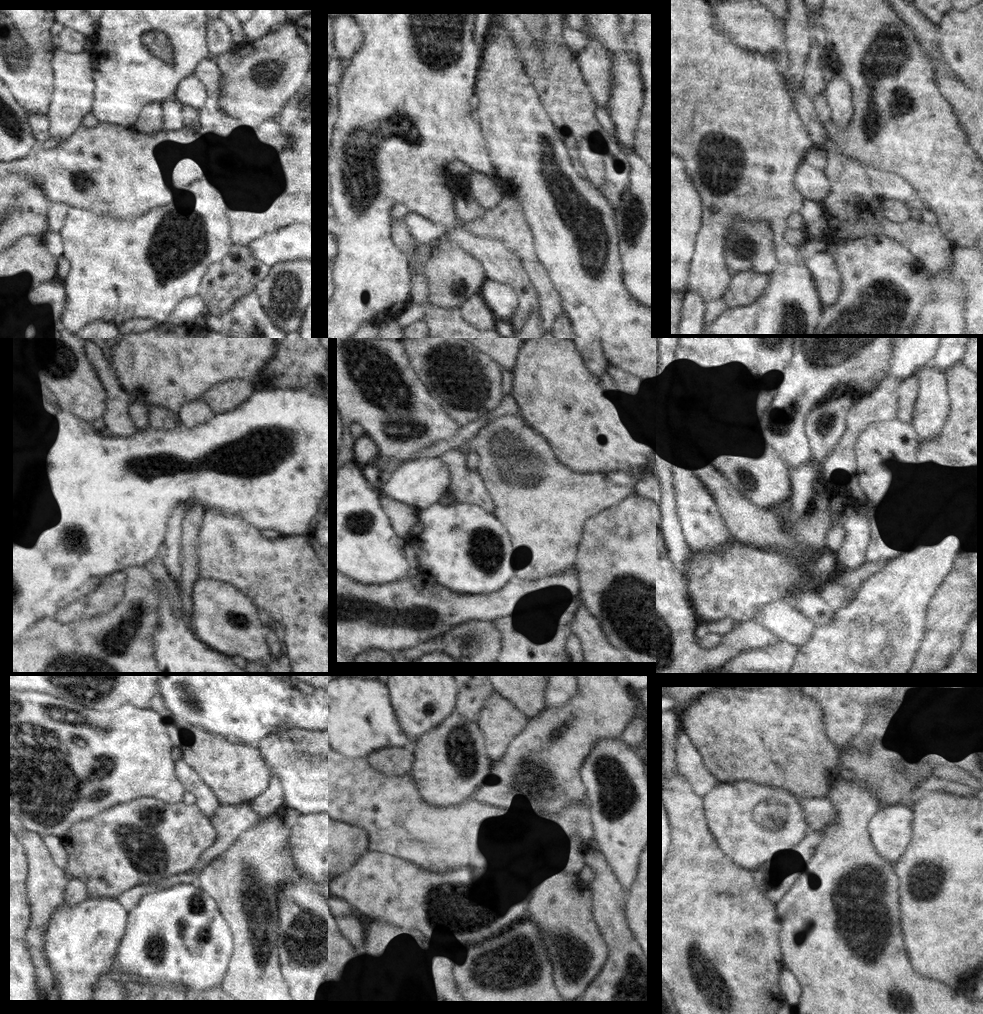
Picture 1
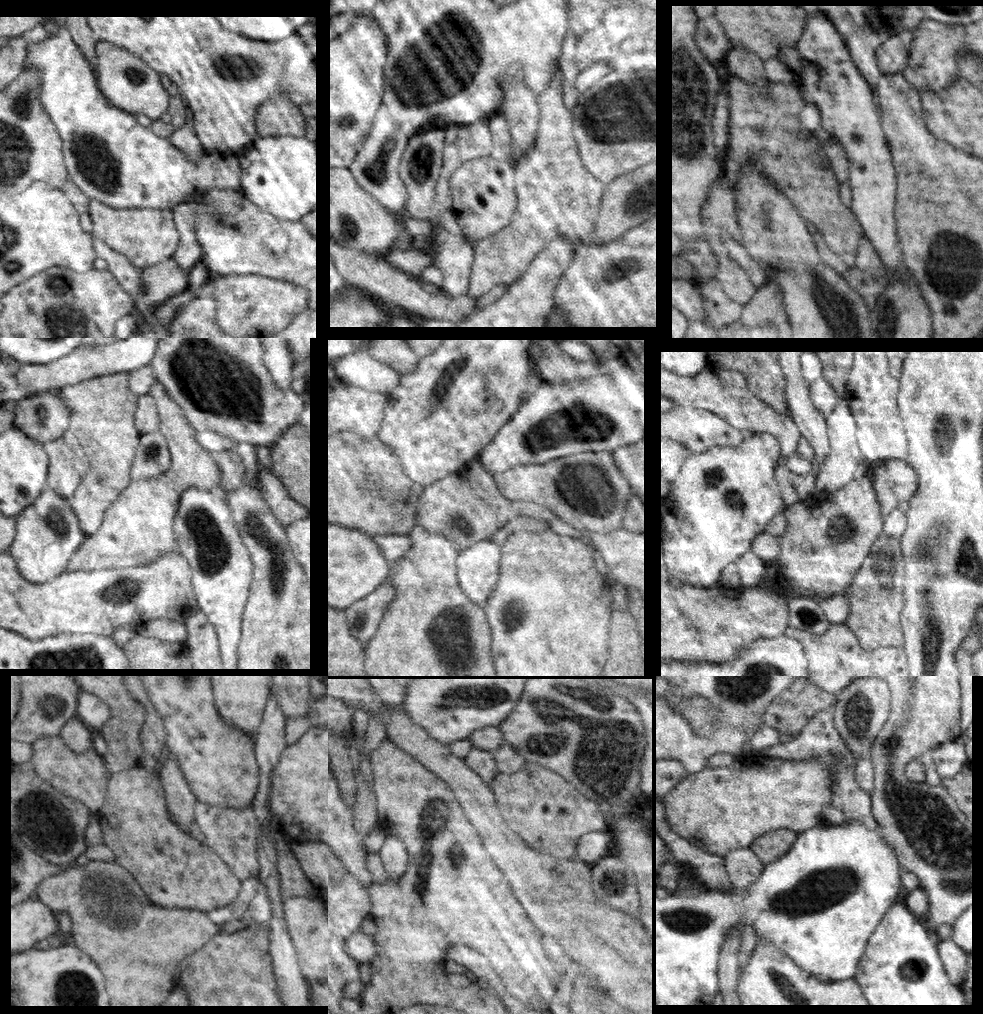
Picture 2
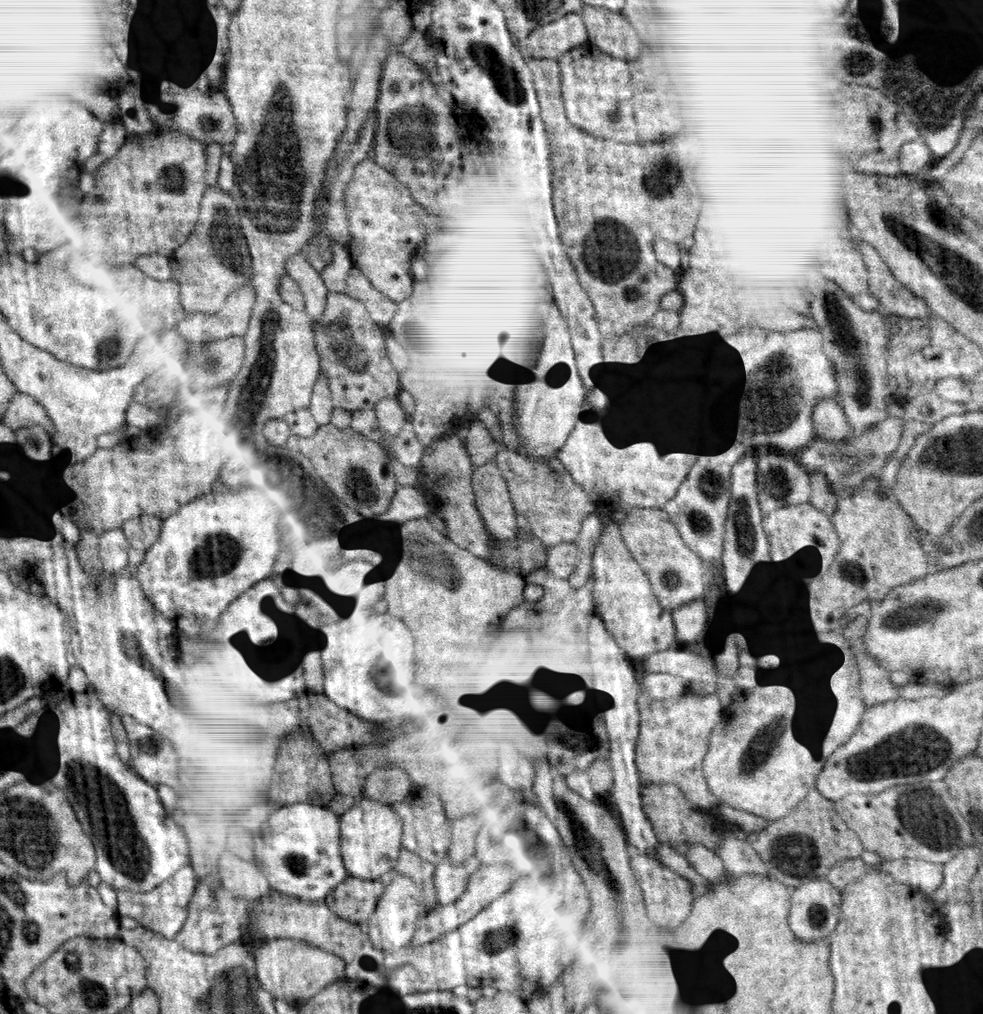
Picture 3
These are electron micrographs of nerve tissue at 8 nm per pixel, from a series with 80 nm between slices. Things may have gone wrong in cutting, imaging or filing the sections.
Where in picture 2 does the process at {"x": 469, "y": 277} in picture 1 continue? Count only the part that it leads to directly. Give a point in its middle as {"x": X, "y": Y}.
{"x": 50, "y": 697}

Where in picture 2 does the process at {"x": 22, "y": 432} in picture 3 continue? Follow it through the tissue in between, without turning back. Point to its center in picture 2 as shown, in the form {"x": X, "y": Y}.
{"x": 665, "y": 775}

